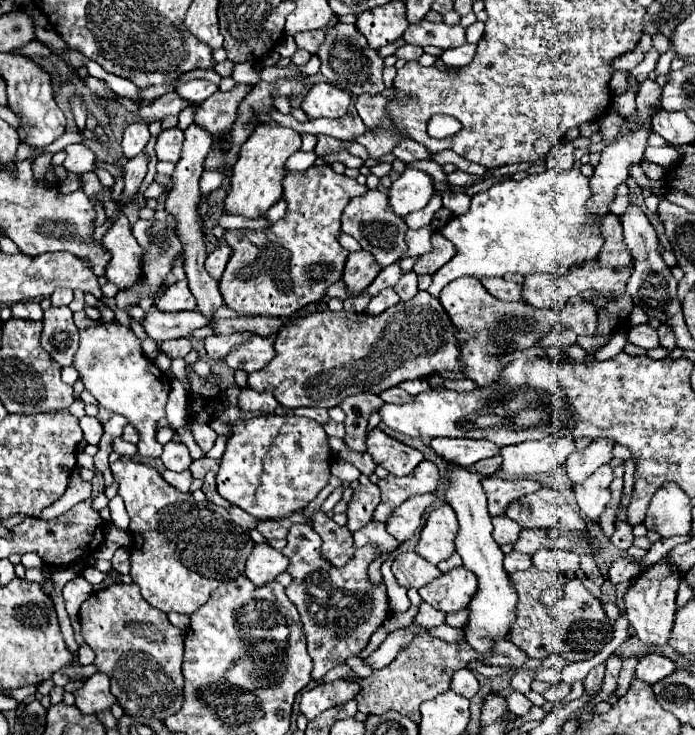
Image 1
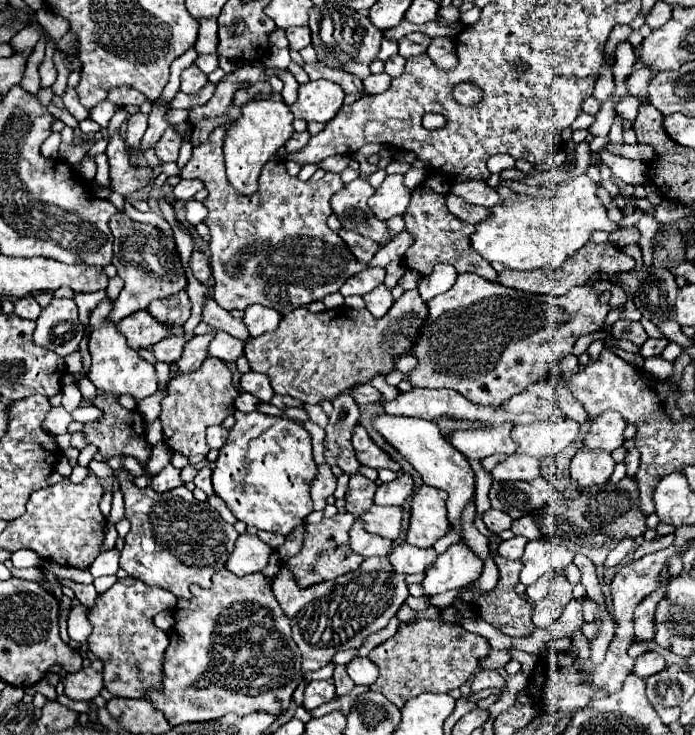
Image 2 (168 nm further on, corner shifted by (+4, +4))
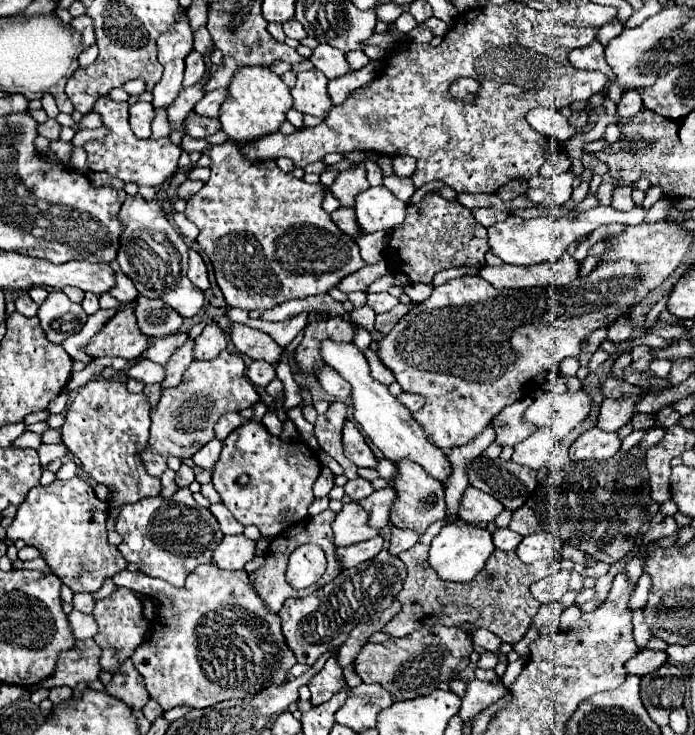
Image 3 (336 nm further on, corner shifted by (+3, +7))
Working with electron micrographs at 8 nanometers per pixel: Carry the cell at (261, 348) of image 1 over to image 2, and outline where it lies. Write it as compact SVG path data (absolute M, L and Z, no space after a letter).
M214 331L214 339L210 341L208 355L230 363L230 361L236 361L244 353L244 345L246 343L242 343L240 339L234 339L232 335L224 331Z

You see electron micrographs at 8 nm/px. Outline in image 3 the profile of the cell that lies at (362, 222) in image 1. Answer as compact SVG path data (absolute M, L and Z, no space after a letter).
M357 166L357 168L345 170L337 176L337 180L331 186L331 192L341 202L341 206L353 206L355 196L359 192L365 192L367 188L369 188L369 182L367 182L365 168Z

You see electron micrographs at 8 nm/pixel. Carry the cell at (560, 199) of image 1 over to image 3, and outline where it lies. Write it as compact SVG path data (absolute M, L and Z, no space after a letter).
M641 205L628 212L613 210L611 206L605 208L593 208L587 214L577 214L575 218L547 218L547 216L537 216L523 220L519 216L509 216L507 220L493 224L489 230L489 246L495 256L499 256L507 264L517 264L517 266L531 266L531 264L541 264L541 262L553 262L559 260L567 246L571 242L577 242L583 236L589 236L597 226L605 224L619 223L624 225L638 225L646 216L646 211Z

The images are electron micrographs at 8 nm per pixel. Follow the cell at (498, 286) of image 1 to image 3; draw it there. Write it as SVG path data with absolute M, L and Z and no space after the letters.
M429 192L417 204L407 206L407 216L399 228L393 228L393 238L385 250L389 270L395 274L407 274L411 282L431 284L433 276L447 268L485 266L485 254L489 252L487 228L483 228L459 202L445 200L437 192Z

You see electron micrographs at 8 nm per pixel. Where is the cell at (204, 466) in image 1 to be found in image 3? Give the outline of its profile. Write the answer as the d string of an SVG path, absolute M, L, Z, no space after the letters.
M181 464L181 468L177 470L177 484L179 486L189 486L195 480L195 470L187 464Z

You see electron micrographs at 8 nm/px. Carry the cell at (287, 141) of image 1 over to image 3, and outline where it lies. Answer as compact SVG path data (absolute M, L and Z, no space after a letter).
M251 66L241 68L233 82L229 84L229 96L221 104L221 130L229 136L233 142L249 144L259 140L259 136L269 136L279 132L279 126L287 120L285 114L291 110L293 100L289 88L283 84L283 80L269 72L265 66Z

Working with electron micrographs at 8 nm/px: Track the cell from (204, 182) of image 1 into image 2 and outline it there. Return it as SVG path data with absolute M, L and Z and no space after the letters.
M182 179L174 187L174 199L176 201L188 201L196 191L200 191L204 185L198 179Z

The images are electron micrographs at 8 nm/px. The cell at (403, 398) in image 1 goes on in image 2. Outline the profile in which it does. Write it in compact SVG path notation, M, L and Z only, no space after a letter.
M366 383L366 385L358 385L358 387L352 387L352 389L348 391L348 395L350 395L352 399L356 399L356 403L360 403L360 405L378 403L378 397L380 397L380 393L378 393L370 383Z

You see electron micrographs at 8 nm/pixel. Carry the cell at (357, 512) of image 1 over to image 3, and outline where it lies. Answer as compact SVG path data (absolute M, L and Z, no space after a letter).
M355 478L355 480L349 480L349 482L345 484L345 494L347 494L351 500L355 500L355 502L361 502L361 500L367 498L371 492L373 492L371 482L367 482L367 480L363 480L363 478Z

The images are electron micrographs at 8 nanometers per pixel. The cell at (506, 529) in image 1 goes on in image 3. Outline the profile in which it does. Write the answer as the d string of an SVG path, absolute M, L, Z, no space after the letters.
M469 486L461 498L459 516L461 520L467 520L469 524L481 524L481 522L487 524L487 522L493 522L503 510L505 508L503 504L499 504L499 500Z

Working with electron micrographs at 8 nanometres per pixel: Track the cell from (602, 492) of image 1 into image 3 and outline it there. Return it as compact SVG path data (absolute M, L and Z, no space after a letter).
M591 428L571 444L569 458L573 462L587 462L587 460L605 462L619 452L619 446L621 446L621 440L617 434Z

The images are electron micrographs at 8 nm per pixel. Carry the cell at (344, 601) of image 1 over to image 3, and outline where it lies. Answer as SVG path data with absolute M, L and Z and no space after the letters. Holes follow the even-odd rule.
M379 552L369 562L363 562L357 568L343 570L335 580L331 580L331 584L325 584L313 594L299 600L289 598L279 610L279 616L283 624L283 634L287 638L287 644L295 652L297 662L311 666L321 654L341 648L355 626L369 622L371 616L387 610L397 600L405 576L407 568L397 556ZM379 578L381 586L377 588Z

